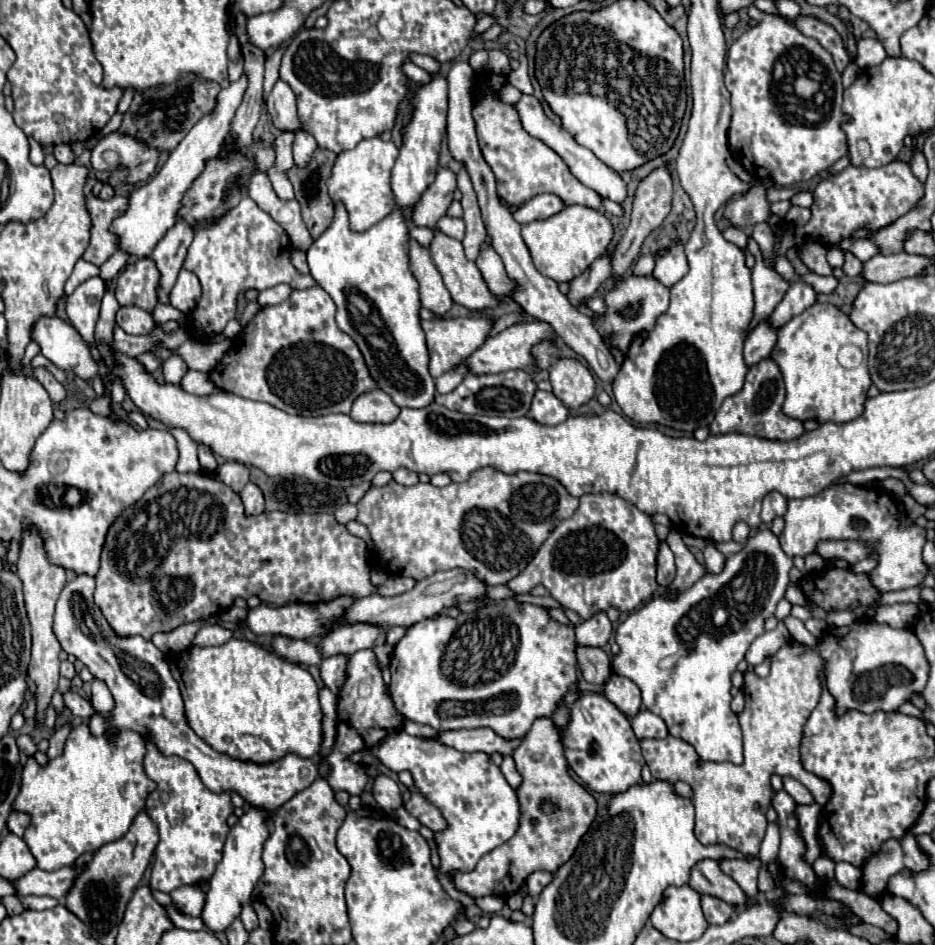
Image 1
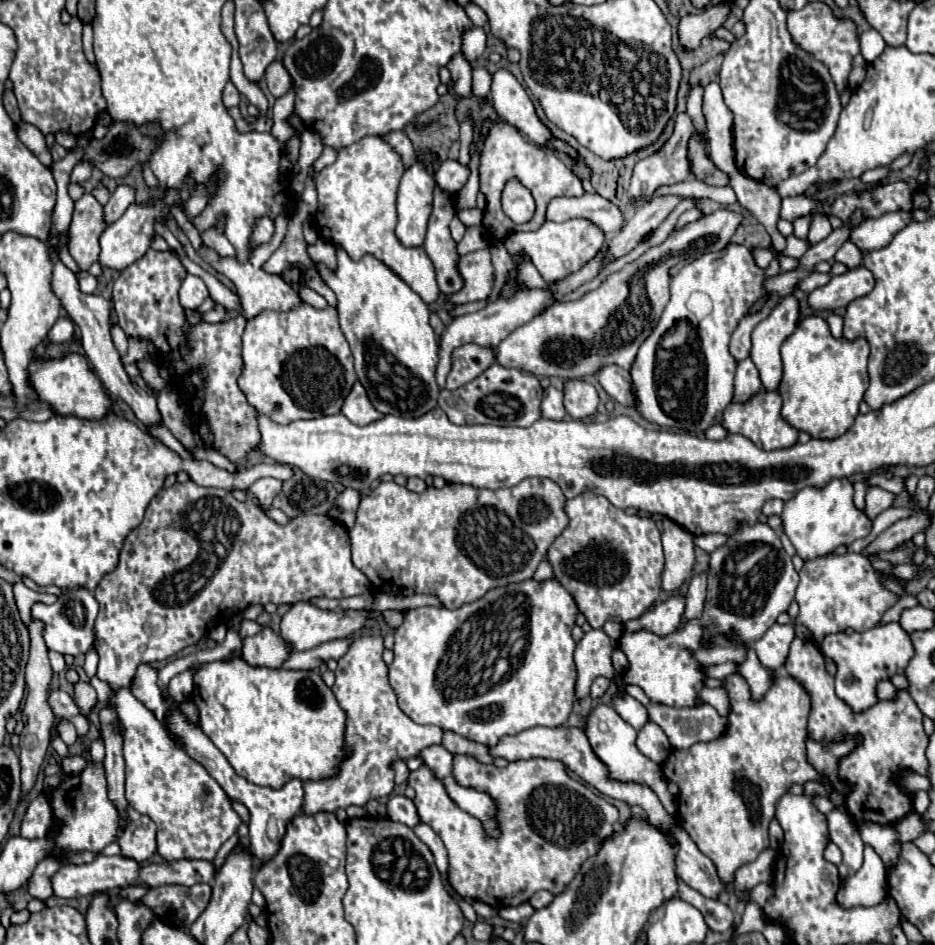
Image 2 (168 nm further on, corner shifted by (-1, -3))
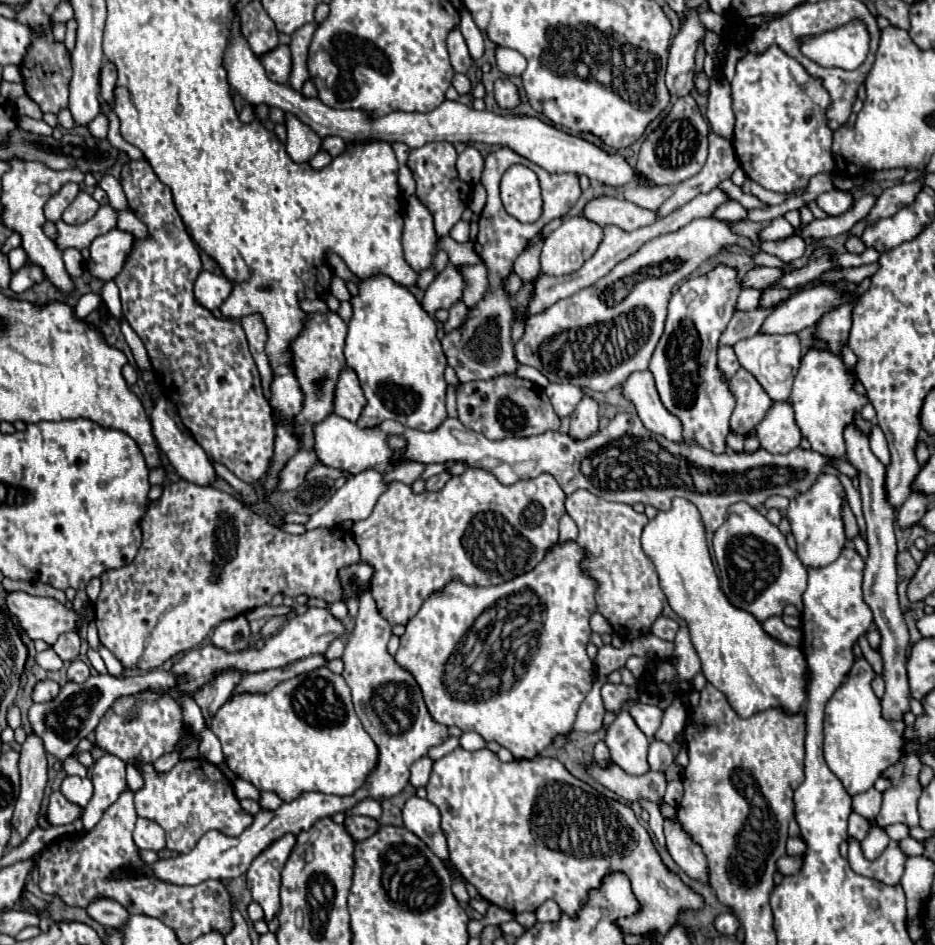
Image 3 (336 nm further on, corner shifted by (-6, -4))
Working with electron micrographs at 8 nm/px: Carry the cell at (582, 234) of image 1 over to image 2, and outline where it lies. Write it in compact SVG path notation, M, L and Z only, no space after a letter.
M574 218L566 222L544 222L540 230L536 232L516 232L506 238L504 246L510 254L516 254L520 248L526 252L526 256L534 262L534 266L540 270L542 278L546 282L554 282L560 278L566 278L570 272L576 272L582 268L588 260L592 260L604 244L604 234L598 230L592 222L584 218Z

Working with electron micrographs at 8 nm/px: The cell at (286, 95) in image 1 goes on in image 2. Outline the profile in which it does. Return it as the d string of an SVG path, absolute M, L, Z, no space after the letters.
M274 60L268 66L268 70L264 72L264 80L266 80L270 92L274 94L274 98L280 98L282 94L286 94L292 84L290 74L288 74L288 70L284 70L284 64L280 60Z

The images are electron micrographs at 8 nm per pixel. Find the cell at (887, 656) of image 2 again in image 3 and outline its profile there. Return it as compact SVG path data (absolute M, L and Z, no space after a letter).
M865 657L855 659L847 679L833 693L825 707L825 725L823 725L823 755L827 767L843 783L845 791L855 797L873 787L875 779L895 765L901 759L903 749L903 721L885 721L881 717L881 705L877 695L871 689L875 671Z

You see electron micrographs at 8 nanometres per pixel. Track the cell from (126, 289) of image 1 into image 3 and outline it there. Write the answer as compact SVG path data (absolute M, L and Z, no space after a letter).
M141 159L123 165L121 185L131 209L149 227L151 235L151 239L145 241L137 239L123 271L113 279L121 291L125 321L143 339L153 371L163 385L163 395L177 407L181 423L191 431L193 439L211 459L227 465L245 483L255 485L267 471L273 457L275 425L273 409L261 391L259 371L249 353L245 331L239 321L215 319L209 309L201 307L193 299L193 283L201 271L199 251L193 249L193 241L187 235L187 229L173 205L169 187L157 179L149 163Z

